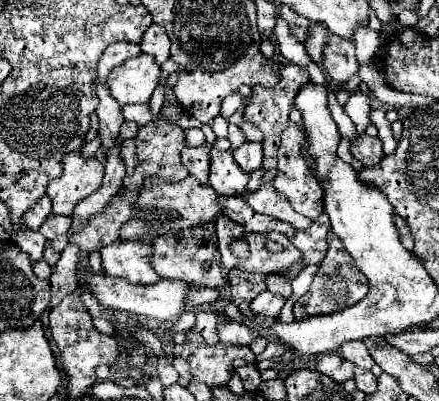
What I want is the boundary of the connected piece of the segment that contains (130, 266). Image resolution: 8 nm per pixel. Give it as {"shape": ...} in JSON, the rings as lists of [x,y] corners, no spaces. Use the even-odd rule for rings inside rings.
{"shape":[[[126,241],[126,243],[112,243],[100,251],[102,267],[112,277],[124,277],[130,283],[152,285],[160,281],[160,275],[154,271],[150,257],[152,257],[152,243],[142,241]]]}

